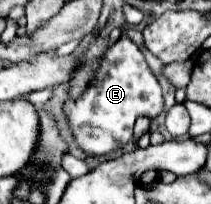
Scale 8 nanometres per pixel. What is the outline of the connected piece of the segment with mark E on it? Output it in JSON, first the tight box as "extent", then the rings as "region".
{"extent":[63,37,163,155],"region":[[[121,37],[101,57],[99,71],[89,89],[77,101],[67,101],[63,109],[71,121],[77,145],[89,155],[103,155],[131,139],[133,123],[139,115],[155,117],[163,111],[161,85],[139,47],[129,37]]]}

